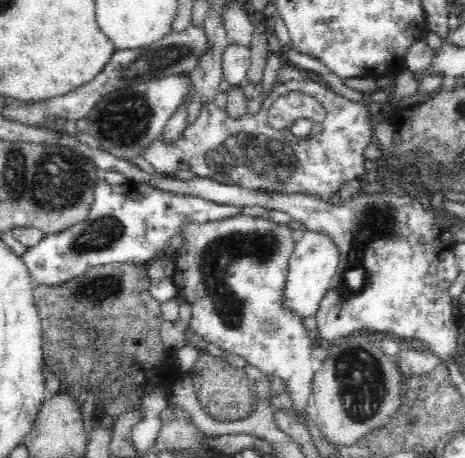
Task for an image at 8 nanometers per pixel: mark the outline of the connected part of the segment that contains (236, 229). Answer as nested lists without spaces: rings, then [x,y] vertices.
[[[241,214],[206,223],[194,223],[194,220],[184,216],[183,229],[179,233],[184,236],[184,242],[181,242],[181,248],[174,258],[173,282],[178,295],[192,309],[188,328],[224,352],[242,356],[247,364],[256,366],[263,374],[282,378],[286,384],[285,391],[292,398],[291,407],[296,410],[300,420],[306,410],[314,411],[311,390],[314,370],[310,362],[314,336],[306,332],[302,318],[286,305],[285,298],[289,258],[295,247],[288,224],[276,224],[262,217]]]

